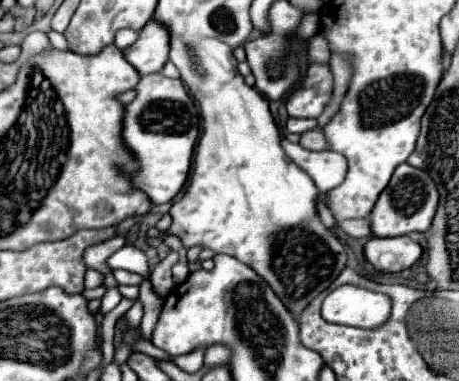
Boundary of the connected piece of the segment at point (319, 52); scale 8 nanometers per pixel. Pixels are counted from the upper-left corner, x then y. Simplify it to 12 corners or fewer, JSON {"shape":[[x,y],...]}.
{"shape":[[323,32],[309,40],[309,60],[329,62],[329,44]]}

